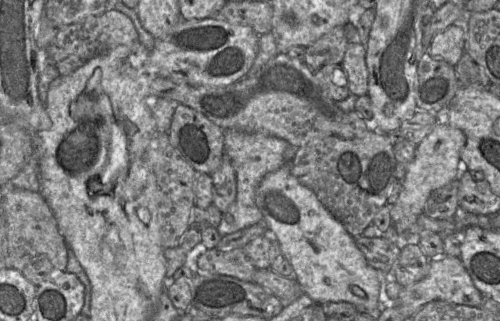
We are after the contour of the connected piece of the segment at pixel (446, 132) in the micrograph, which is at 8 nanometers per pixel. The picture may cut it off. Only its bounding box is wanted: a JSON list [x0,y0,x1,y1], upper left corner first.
[384,123,466,244]

